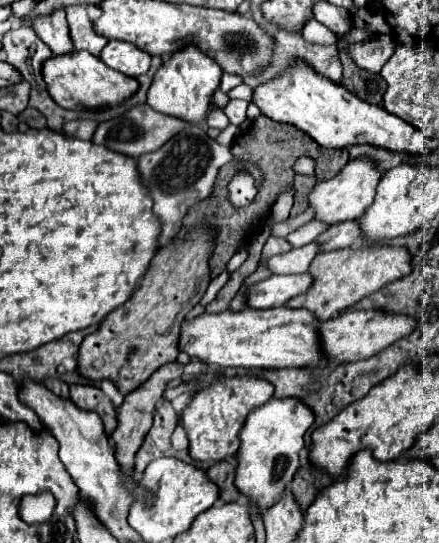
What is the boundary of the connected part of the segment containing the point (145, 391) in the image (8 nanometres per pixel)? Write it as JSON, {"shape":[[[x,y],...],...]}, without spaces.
{"shape":[[[177,362],[165,364],[165,368],[159,368],[141,388],[137,388],[137,390],[131,392],[131,394],[127,394],[125,400],[123,400],[123,404],[117,408],[117,420],[119,420],[119,424],[117,424],[115,432],[111,434],[111,440],[115,442],[117,462],[121,464],[121,470],[123,470],[125,474],[133,474],[133,470],[135,470],[135,454],[137,454],[137,450],[141,448],[143,438],[145,438],[145,434],[147,434],[149,428],[151,428],[151,418],[153,418],[155,406],[157,406],[157,402],[161,400],[167,382],[173,380],[173,378],[179,378],[179,376],[183,376],[183,366],[179,366]]]}

